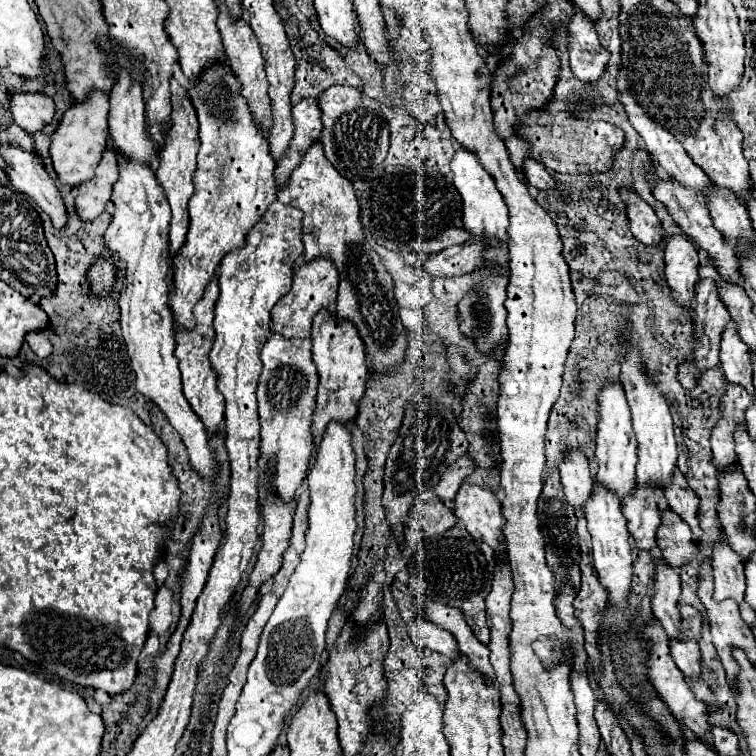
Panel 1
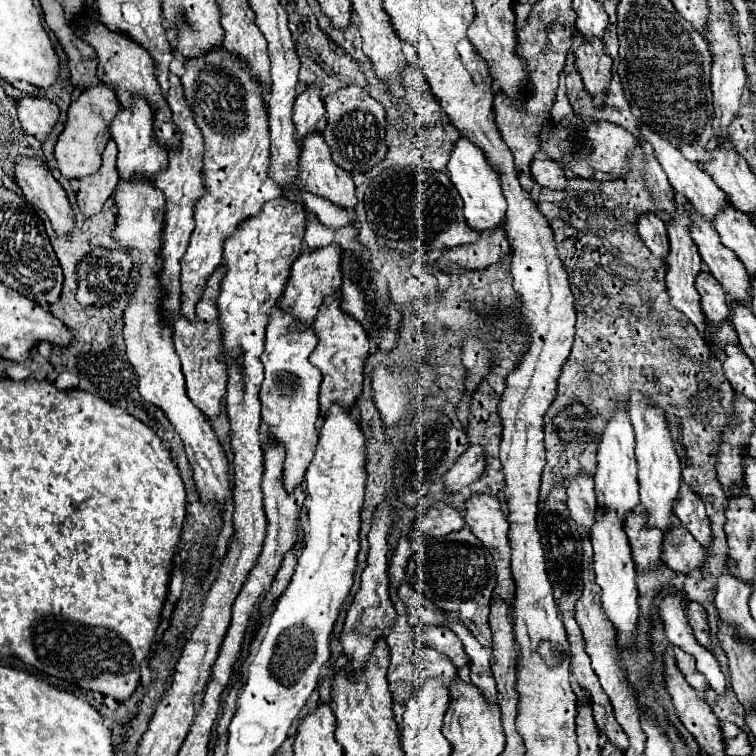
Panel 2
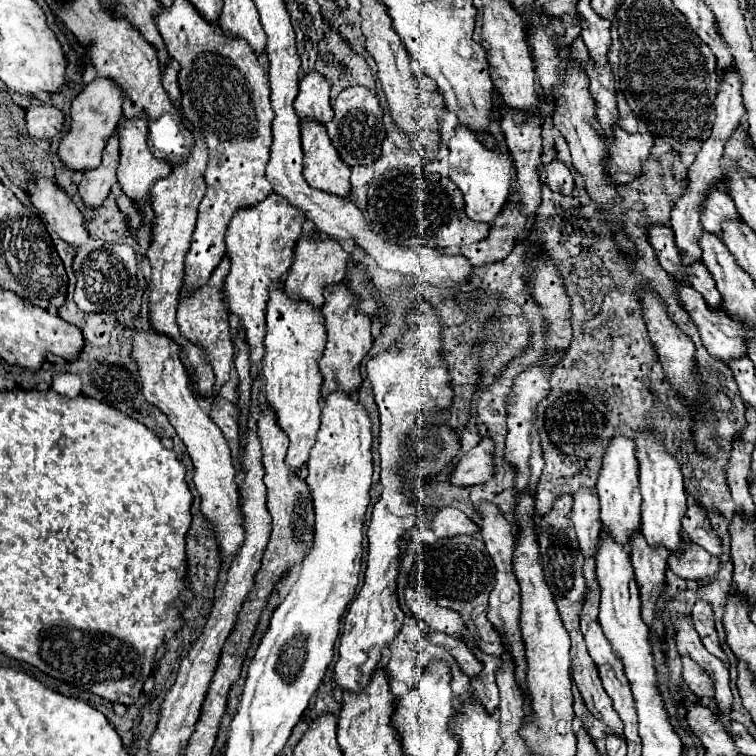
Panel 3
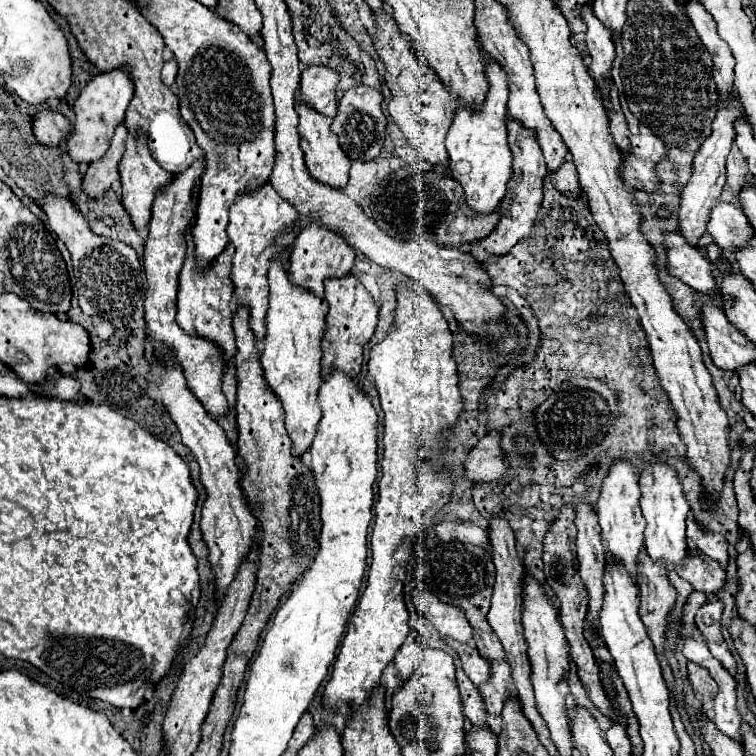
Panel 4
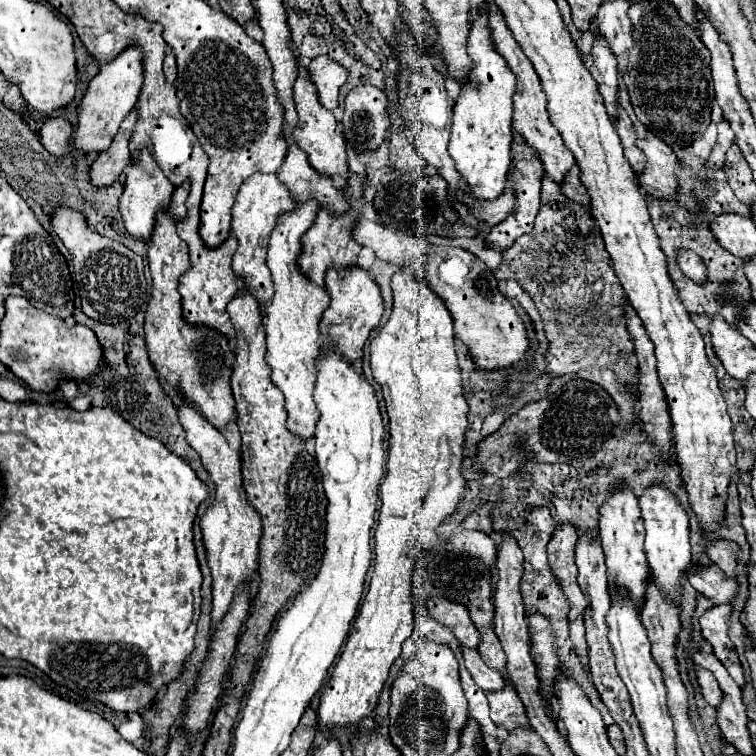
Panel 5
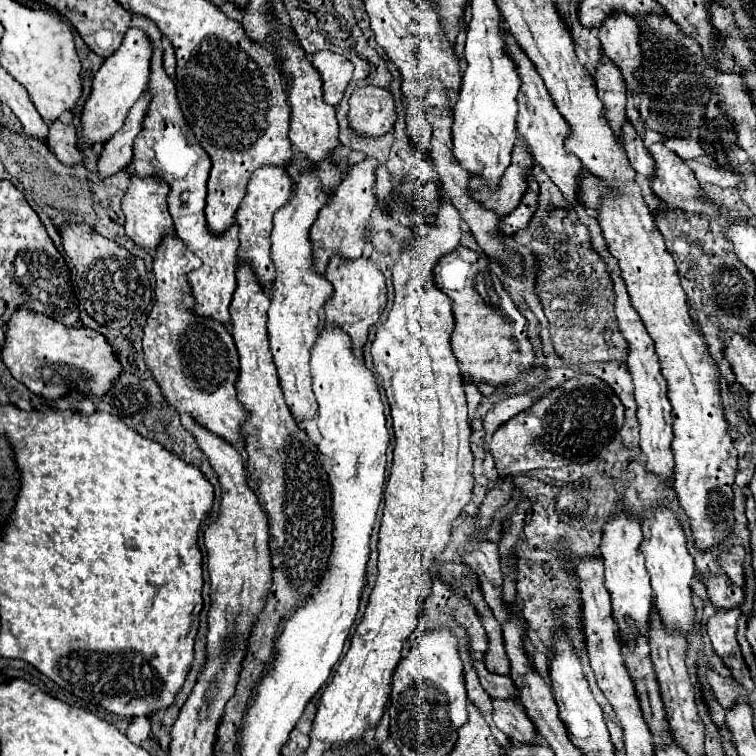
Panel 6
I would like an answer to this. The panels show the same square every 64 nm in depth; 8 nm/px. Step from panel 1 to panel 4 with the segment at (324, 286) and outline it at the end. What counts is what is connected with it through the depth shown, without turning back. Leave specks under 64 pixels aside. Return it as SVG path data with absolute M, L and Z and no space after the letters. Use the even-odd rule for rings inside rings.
M316 220L308 228L304 228L294 242L294 250L290 254L290 278L298 286L308 288L318 296L324 296L324 280L332 276L346 276L354 266L354 260L356 250L340 234L324 228L324 224Z

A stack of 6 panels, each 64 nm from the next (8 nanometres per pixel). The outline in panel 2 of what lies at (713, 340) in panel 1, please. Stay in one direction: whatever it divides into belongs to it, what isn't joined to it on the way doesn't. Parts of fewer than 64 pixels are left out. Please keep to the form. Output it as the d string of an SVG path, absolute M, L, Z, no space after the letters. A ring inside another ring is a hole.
M700 272L700 276L696 276L696 290L702 296L702 310L708 322L716 324L720 320L726 320L728 316L726 294L710 272Z

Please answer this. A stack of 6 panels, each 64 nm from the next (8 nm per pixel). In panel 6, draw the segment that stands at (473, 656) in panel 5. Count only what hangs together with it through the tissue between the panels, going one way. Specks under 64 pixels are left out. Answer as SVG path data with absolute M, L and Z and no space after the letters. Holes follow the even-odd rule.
M474 660L474 666L478 670L478 676L480 676L480 682L482 682L482 688L494 698L494 700L508 700L508 698L514 698L518 700L520 694L518 694L518 688L512 684L512 680L508 680L508 676L498 676L498 674L492 674L486 670L486 666L478 660Z

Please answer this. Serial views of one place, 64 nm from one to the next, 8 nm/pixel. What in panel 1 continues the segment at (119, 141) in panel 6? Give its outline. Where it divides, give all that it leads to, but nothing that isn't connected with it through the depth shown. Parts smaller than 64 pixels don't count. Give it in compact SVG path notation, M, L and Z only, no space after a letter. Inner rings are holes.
M110 146L96 168L96 176L78 186L76 212L82 220L94 220L106 208L114 182L118 180L118 160L116 150Z

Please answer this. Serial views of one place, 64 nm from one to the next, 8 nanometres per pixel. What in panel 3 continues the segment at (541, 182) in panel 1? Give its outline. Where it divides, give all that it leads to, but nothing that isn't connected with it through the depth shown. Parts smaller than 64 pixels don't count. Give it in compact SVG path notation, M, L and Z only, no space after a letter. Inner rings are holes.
M552 160L552 162L544 164L542 172L540 172L540 180L544 184L548 184L554 192L564 194L564 196L572 194L574 186L576 186L574 178L570 176L570 168L560 160Z

